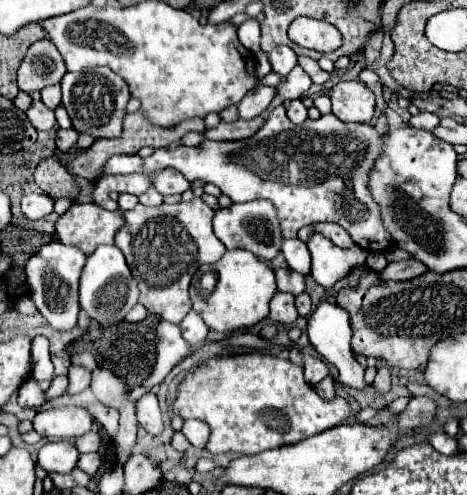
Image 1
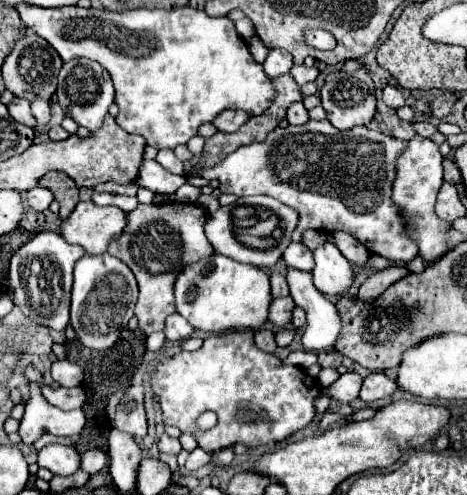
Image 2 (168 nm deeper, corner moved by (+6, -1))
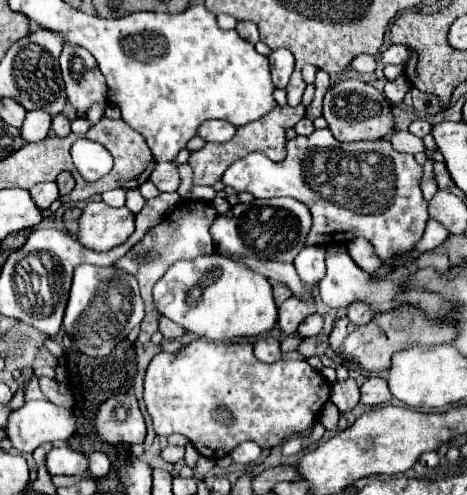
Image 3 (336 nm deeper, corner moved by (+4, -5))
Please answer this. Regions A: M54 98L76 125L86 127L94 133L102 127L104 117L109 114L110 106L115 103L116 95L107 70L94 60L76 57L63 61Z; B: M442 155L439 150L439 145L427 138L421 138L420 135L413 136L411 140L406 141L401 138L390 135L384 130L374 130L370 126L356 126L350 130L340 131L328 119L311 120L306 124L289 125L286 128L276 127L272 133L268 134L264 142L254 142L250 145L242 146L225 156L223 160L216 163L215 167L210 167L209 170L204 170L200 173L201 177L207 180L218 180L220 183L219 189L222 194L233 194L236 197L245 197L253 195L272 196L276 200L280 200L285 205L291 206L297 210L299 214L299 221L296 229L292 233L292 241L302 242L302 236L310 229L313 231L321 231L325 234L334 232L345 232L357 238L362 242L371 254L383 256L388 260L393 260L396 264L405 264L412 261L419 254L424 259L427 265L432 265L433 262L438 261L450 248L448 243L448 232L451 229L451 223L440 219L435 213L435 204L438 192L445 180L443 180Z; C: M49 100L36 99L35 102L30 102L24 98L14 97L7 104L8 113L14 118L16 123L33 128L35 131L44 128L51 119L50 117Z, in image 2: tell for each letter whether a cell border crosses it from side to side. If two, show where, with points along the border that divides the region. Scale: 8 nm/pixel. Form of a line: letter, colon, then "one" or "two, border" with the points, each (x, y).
A: one
B: two, border (408, 141), (395, 162), (391, 197), (403, 214), (405, 228), (417, 243), (419, 253)
C: two, border (31, 102), (30, 112), (35, 119), (33, 127)

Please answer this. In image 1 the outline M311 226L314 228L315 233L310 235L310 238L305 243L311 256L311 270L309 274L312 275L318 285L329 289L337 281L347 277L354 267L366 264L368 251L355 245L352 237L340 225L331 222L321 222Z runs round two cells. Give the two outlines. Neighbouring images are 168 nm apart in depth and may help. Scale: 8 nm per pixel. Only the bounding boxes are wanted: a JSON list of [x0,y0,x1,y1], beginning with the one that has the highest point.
[[311,222,355,248],[305,232,368,289]]

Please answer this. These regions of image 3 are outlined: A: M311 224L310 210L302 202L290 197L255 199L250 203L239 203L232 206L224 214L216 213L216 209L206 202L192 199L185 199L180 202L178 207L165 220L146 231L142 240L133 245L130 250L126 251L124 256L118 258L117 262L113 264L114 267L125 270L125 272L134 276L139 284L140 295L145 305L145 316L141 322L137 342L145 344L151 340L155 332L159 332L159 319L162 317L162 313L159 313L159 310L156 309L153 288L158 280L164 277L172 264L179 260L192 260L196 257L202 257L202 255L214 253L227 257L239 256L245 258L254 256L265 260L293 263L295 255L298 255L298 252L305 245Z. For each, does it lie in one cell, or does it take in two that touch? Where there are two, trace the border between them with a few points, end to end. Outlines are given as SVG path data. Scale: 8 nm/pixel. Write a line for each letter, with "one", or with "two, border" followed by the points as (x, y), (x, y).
A: two, border (219, 214), (208, 229), (215, 252)

